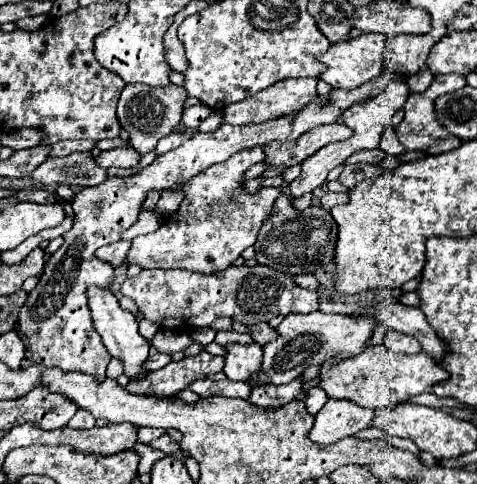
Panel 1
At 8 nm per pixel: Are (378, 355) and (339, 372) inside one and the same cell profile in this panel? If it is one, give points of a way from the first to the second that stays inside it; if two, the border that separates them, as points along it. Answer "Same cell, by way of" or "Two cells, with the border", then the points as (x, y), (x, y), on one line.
Same cell, by way of (358, 364)

